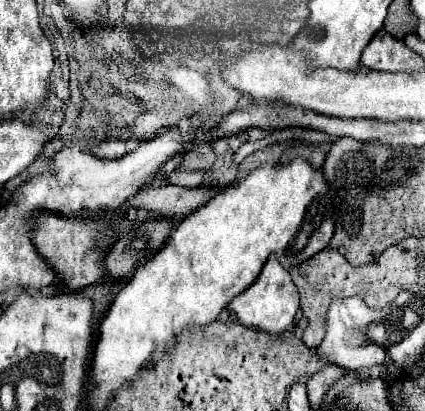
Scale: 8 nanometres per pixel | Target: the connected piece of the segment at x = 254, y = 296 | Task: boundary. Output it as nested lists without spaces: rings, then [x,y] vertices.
[[[272,254],[268,258],[268,262],[264,264],[256,282],[250,284],[238,298],[234,298],[228,308],[238,316],[238,322],[244,324],[244,326],[258,328],[258,330],[264,330],[264,332],[270,332],[270,334],[282,334],[292,326],[294,316],[300,308],[298,290],[292,282],[288,270],[284,270],[280,266],[280,262],[276,260],[276,256]]]

